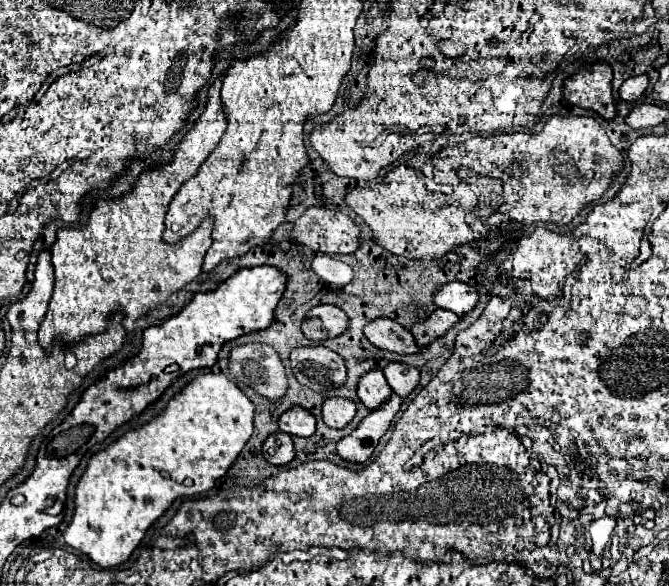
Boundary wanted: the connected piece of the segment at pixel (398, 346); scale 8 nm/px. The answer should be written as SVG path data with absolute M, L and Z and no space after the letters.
M390 318L372 320L364 330L366 330L364 332L366 338L382 350L390 350L396 354L414 354L420 350L414 342L412 332L402 328L398 322L390 320Z

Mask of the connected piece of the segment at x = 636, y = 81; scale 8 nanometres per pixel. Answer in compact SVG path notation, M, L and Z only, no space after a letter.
M642 74L642 76L632 76L632 78L628 78L622 86L620 86L620 100L624 100L624 102L636 102L642 94L644 94L644 90L648 88L648 76L646 74Z

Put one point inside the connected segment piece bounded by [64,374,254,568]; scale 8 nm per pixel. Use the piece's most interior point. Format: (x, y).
(126, 488)

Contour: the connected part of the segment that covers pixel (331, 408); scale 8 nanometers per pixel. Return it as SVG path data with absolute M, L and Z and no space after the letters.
M346 398L324 400L322 418L324 418L326 426L330 426L330 428L344 428L346 424L352 422L354 414L356 414L356 406L352 400L346 400Z

